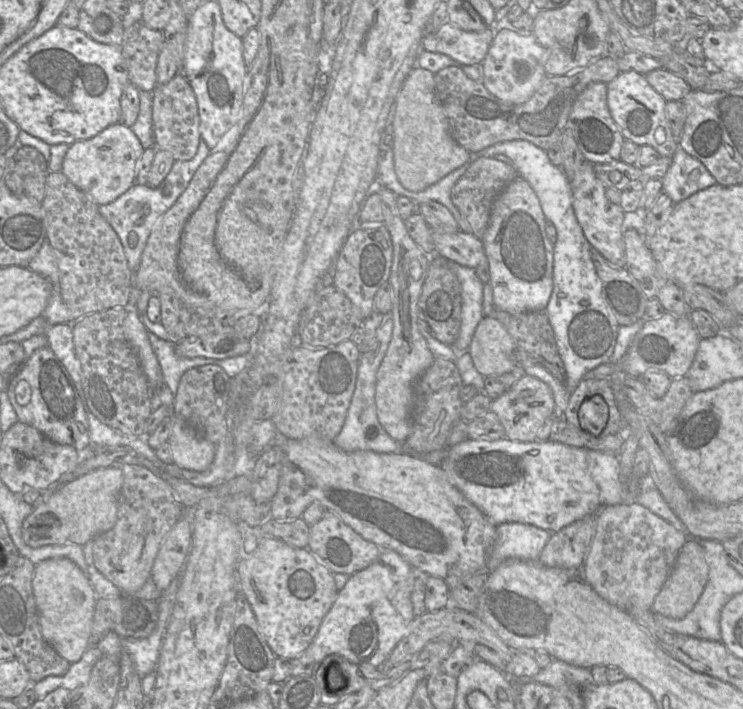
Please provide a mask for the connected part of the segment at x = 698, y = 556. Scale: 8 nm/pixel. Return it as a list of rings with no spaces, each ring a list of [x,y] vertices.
[[[688,538],[677,556],[669,577],[655,597],[651,611],[673,619],[683,618],[693,609],[702,594],[708,574],[709,568],[703,547],[697,539]]]

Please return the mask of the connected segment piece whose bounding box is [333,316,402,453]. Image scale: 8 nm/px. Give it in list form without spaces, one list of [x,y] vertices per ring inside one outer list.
[[[385,316],[383,323],[377,329],[375,338],[373,338],[373,345],[370,350],[360,355],[355,388],[345,421],[333,440],[333,443],[344,451],[364,450],[377,453],[402,453],[402,442],[392,439],[383,429],[377,418],[375,405],[376,374],[388,349],[392,332],[393,320],[391,316]]]

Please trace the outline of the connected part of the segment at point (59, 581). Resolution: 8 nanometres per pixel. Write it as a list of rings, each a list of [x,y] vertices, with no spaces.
[[[51,558],[35,565],[32,589],[42,636],[69,663],[79,661],[90,646],[92,620],[98,599],[89,578],[70,559]]]

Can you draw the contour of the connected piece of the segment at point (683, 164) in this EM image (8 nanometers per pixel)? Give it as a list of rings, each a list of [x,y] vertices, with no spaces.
[[[679,144],[661,182],[662,191],[674,204],[717,183],[704,164],[689,155]]]

